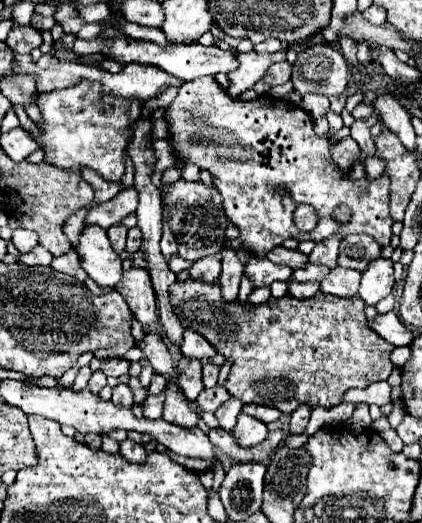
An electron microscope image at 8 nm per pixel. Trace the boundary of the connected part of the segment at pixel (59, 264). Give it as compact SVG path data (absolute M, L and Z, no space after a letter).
M72 248L70 252L66 252L66 254L58 256L58 258L54 258L50 266L52 266L54 270L62 272L62 274L68 274L68 276L80 280L80 282L86 280L86 272L80 268L80 258L78 258L78 254L76 254L74 248Z

